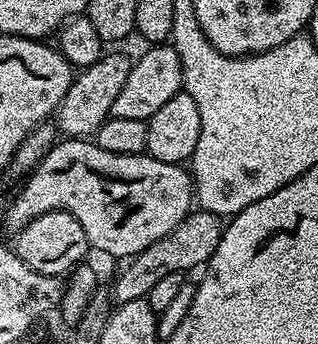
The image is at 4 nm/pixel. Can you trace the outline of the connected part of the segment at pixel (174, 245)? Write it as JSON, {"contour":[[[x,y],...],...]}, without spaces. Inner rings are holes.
{"contour":[[[200,209],[190,211],[187,218],[179,221],[179,225],[175,225],[171,233],[167,233],[167,237],[159,237],[155,245],[147,245],[147,249],[132,256],[122,266],[126,267],[122,269],[121,276],[114,281],[113,287],[111,286],[112,302],[118,304],[144,299],[149,296],[152,287],[170,273],[190,273],[189,271],[195,270],[196,267],[204,268],[219,245],[222,230],[223,223],[218,216]]]}

